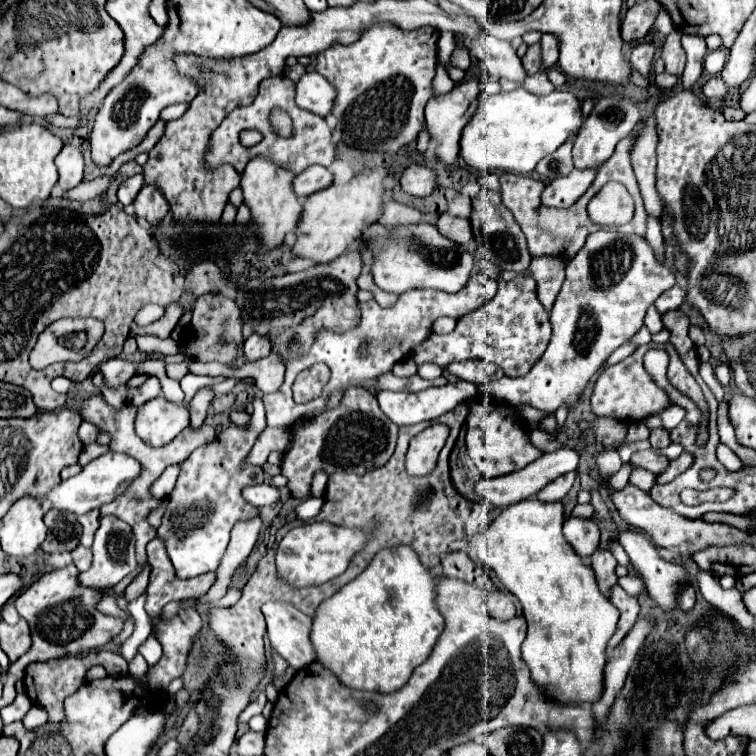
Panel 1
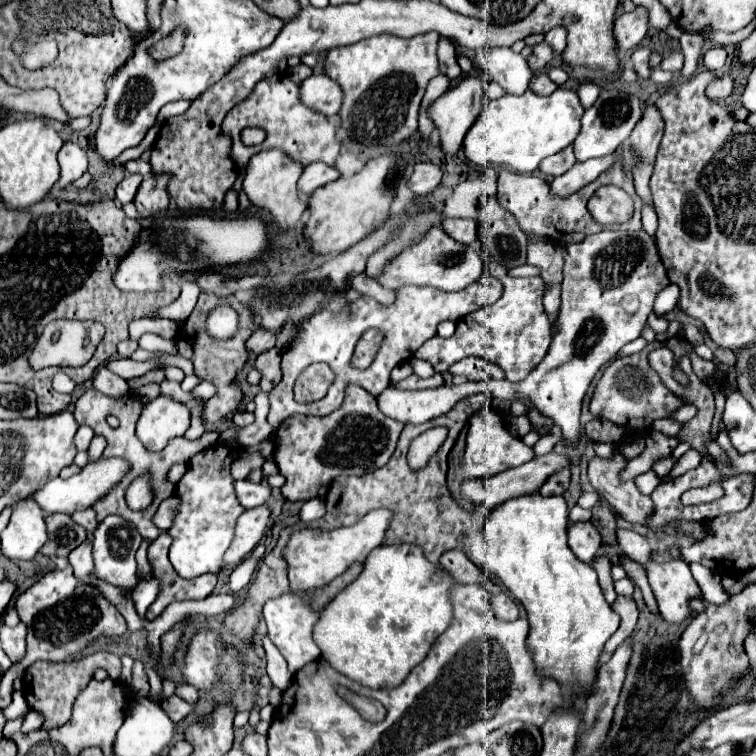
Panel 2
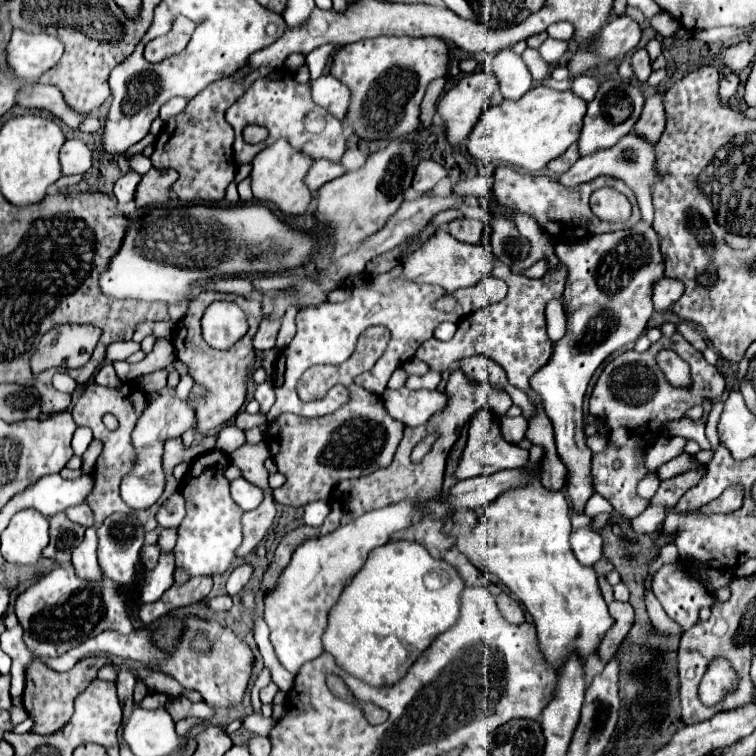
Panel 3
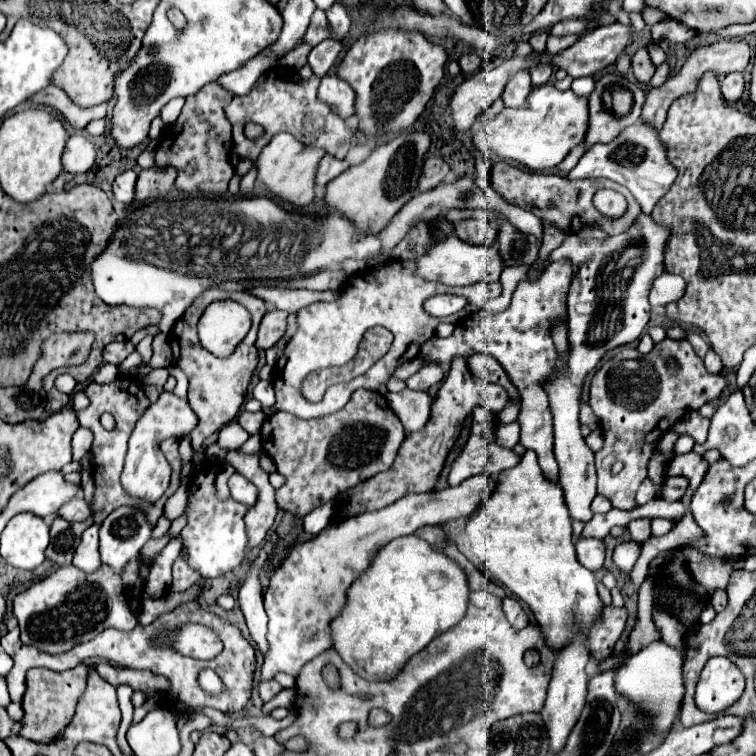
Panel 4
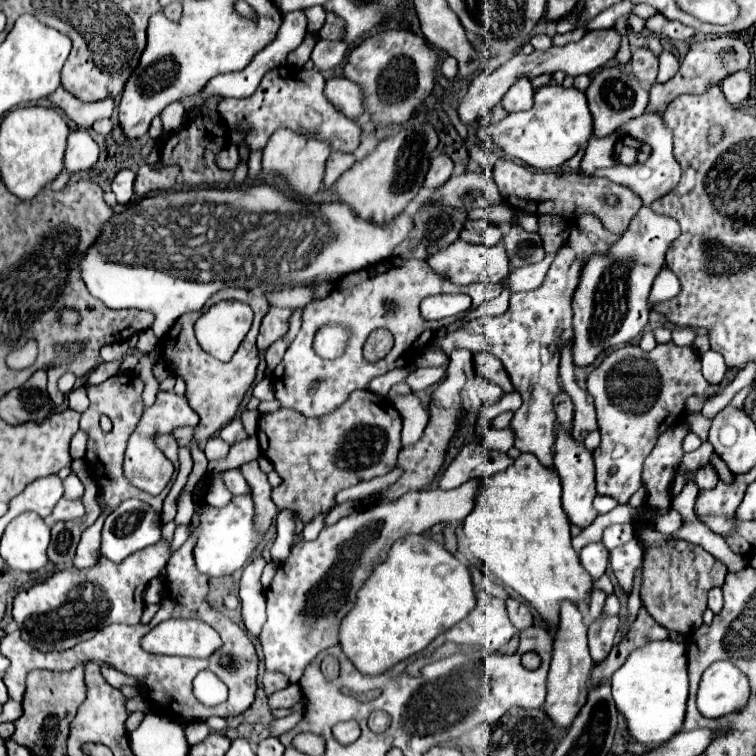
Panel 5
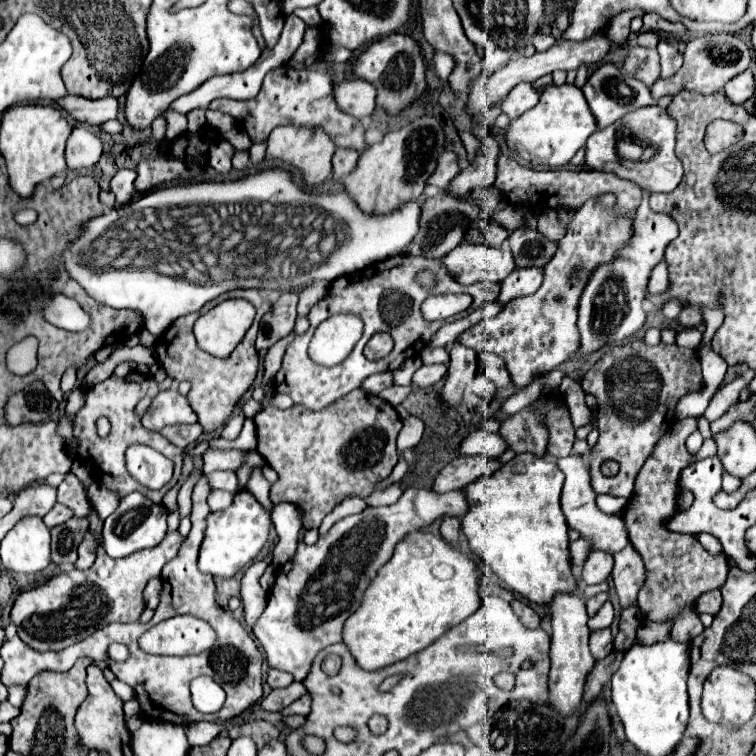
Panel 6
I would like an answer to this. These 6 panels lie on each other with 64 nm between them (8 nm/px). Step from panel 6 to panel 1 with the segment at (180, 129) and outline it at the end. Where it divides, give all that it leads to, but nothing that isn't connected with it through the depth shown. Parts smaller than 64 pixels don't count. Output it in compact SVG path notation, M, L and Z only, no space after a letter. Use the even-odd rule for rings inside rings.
M188 103L172 104L172 106L168 106L168 108L162 110L160 118L166 120L166 122L168 120L176 120L176 118L180 118L186 112L186 108L188 108Z

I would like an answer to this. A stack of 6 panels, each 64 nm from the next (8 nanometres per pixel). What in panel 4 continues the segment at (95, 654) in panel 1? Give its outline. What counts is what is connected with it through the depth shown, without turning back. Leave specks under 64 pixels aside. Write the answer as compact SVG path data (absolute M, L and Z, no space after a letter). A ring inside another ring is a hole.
M78 664L72 670L66 672L52 672L46 668L30 668L26 674L26 694L24 694L24 728L20 736L30 738L34 742L52 742L58 738L58 734L68 726L68 722L74 716L74 708L78 704L78 698L82 696L86 688L88 678L88 664Z

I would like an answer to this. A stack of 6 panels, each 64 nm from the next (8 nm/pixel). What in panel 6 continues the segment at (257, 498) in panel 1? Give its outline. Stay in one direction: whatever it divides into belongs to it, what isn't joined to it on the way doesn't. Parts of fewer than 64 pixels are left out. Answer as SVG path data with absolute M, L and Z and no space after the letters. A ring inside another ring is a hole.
M212 472L208 474L210 488L222 488L228 492L240 492L240 484L236 480L236 472Z

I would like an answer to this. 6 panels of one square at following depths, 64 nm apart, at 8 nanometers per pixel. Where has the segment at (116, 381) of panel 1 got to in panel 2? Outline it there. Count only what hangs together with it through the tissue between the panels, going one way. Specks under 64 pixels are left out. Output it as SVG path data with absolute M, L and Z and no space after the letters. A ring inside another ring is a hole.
M114 358L106 364L106 368L114 374L118 374L120 378L124 380L132 380L136 376L142 376L146 374L148 370L152 370L154 366L162 366L162 362L158 360L148 360L148 362L136 362L136 360L130 360L130 358Z

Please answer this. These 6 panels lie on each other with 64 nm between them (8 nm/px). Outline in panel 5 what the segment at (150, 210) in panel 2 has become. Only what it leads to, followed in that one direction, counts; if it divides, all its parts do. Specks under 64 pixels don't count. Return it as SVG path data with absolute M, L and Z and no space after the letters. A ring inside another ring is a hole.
M142 164L140 172L136 176L134 192L138 198L148 196L150 192L166 192L174 186L176 178L180 174L178 166L164 166L164 164Z

